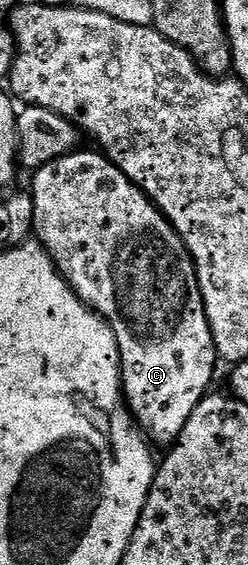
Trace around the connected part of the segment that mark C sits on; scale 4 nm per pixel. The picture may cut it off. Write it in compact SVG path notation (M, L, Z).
M77 151L65 157L59 157L43 165L41 169L35 170L33 177L36 178L33 179L32 186L30 186L34 203L34 233L50 255L50 259L56 264L58 272L66 278L68 285L82 299L82 303L86 303L86 307L90 307L103 321L107 321L109 327L114 331L120 348L120 371L124 387L124 400L132 412L132 416L136 418L137 426L153 442L160 441L163 437L174 439L182 431L182 427L186 427L186 419L190 419L190 415L194 415L194 407L198 407L200 400L209 396L211 389L208 388L212 385L212 376L216 373L216 365L218 366L212 328L204 310L196 264L192 261L186 243L182 243L178 231L174 231L174 227L162 215L160 208L113 161L108 160L103 152L84 152Z

